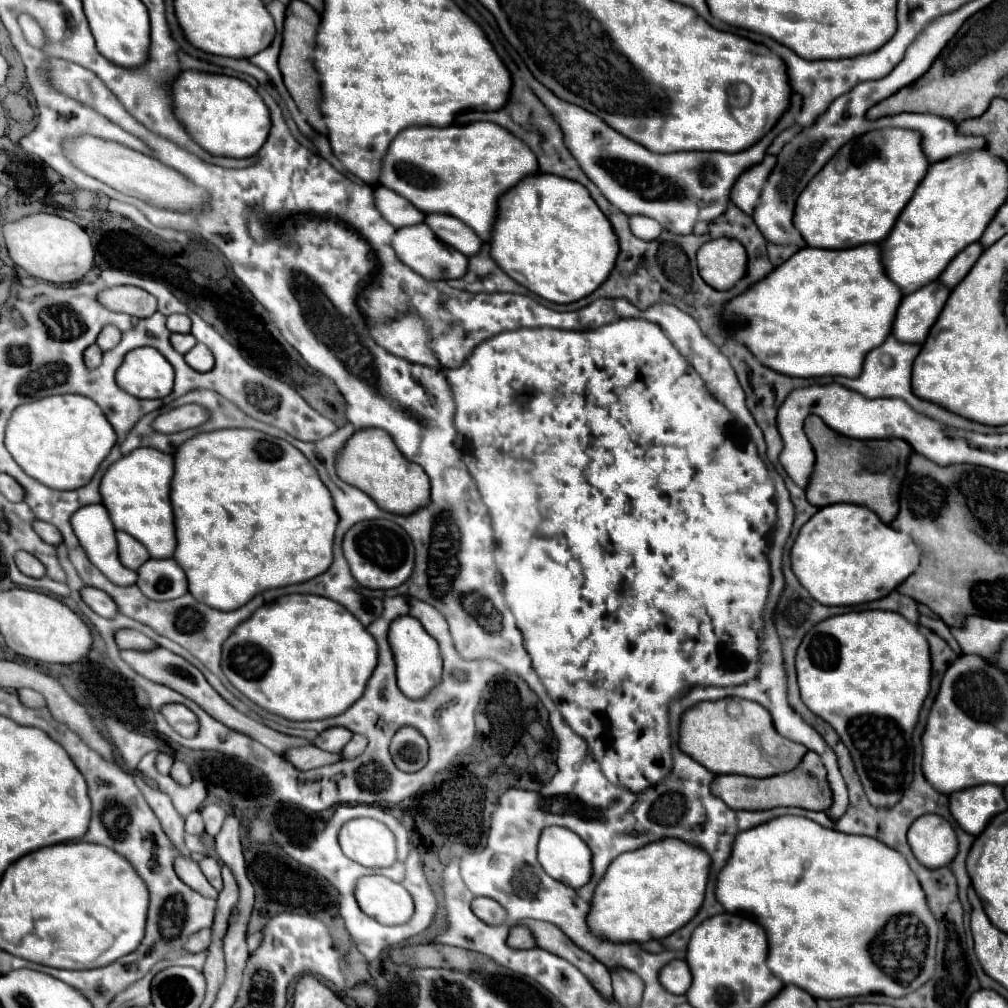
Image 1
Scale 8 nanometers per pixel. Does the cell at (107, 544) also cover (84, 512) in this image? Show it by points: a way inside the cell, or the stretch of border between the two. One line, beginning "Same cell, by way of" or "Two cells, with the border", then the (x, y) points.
Same cell, by way of (107, 543)

